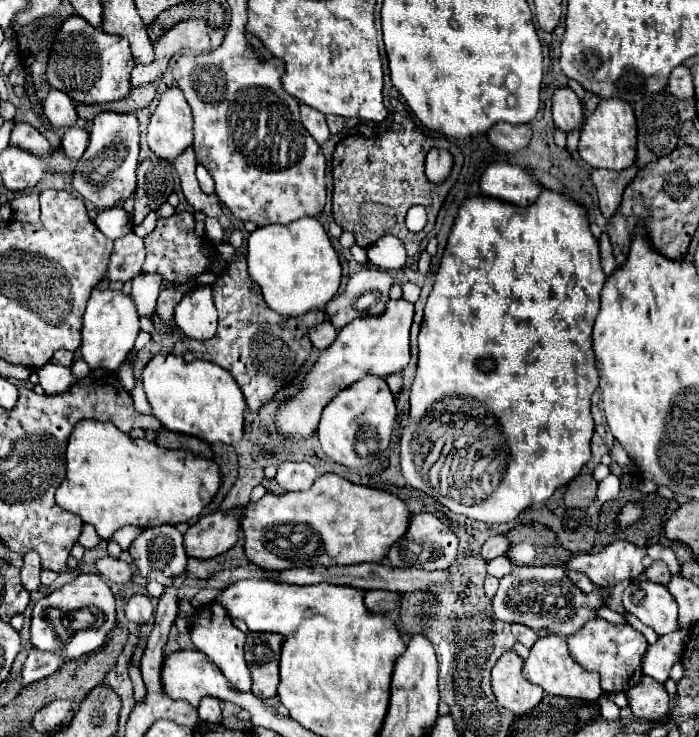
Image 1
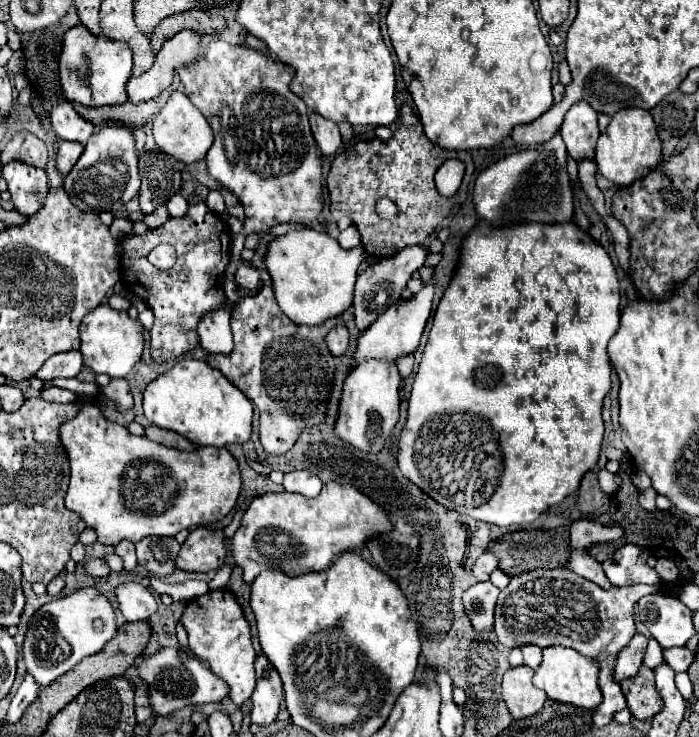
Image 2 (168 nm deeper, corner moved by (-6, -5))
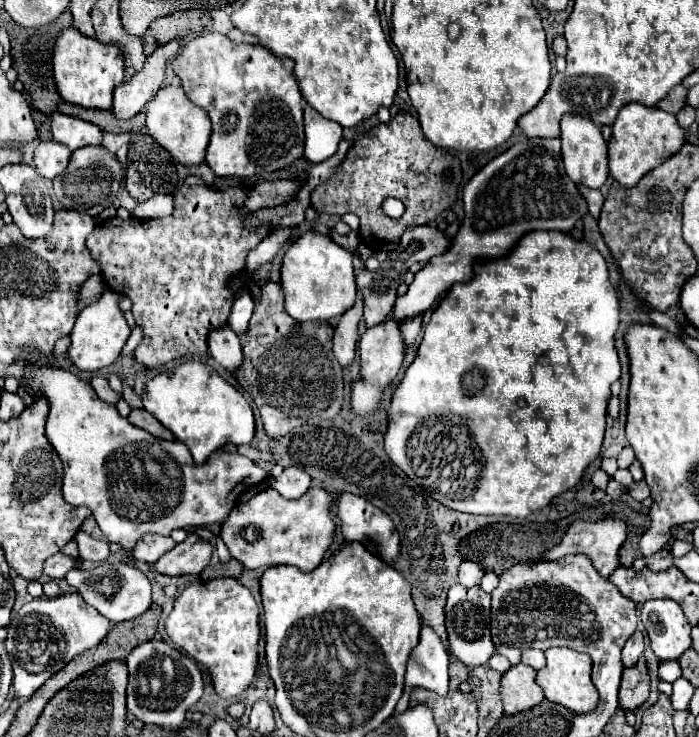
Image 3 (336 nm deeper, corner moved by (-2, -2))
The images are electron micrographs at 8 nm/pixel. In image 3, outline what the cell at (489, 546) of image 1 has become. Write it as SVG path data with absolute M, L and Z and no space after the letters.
M464 560L462 564L460 564L460 570L458 570L458 580L460 580L460 584L464 584L464 586L476 586L476 584L480 584L480 580L482 580L482 576L484 576L484 570L482 570L482 566L478 566L476 562L470 562L470 560Z

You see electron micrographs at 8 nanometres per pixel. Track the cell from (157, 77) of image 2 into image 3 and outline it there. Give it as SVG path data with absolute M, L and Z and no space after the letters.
M180 40L166 42L166 46L158 46L158 50L154 50L154 54L146 58L146 64L138 74L116 86L114 106L112 106L116 118L130 120L140 110L144 110L144 106L160 90L166 76L166 66L178 56L178 50L180 50Z

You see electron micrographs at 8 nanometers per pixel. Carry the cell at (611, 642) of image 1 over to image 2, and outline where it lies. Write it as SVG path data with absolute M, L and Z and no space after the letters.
M636 633L634 639L622 649L622 653L618 653L618 661L614 669L614 675L618 681L624 681L638 673L638 667L642 665L642 659L646 653L646 645L648 645L648 639L642 633Z

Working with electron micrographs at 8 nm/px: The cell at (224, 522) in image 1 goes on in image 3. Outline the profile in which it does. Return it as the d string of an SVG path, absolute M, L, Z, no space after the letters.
M190 532L184 542L176 544L154 566L158 572L168 574L168 576L200 574L210 564L212 550L214 548L210 542L206 542L198 534Z

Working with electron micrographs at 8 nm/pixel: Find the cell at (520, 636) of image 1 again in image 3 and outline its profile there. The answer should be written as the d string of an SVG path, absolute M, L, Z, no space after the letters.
M526 650L526 652L522 652L522 662L528 664L528 666L532 666L534 670L540 670L546 664L544 652L542 650Z

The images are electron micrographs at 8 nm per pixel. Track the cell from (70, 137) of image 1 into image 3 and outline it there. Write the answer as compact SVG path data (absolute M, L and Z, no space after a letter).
M48 140L48 142L40 142L38 148L34 150L34 164L42 176L56 178L68 166L70 156L72 156L72 150L68 146Z

